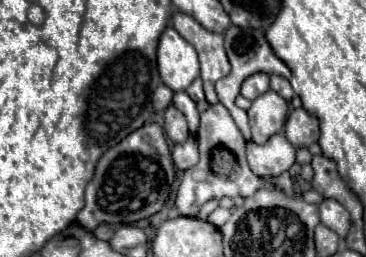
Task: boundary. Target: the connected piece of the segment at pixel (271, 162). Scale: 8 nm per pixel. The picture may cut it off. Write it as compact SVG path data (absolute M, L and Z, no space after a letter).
M276 133L264 145L248 143L248 165L256 175L280 175L288 171L296 161L296 149L290 141Z

